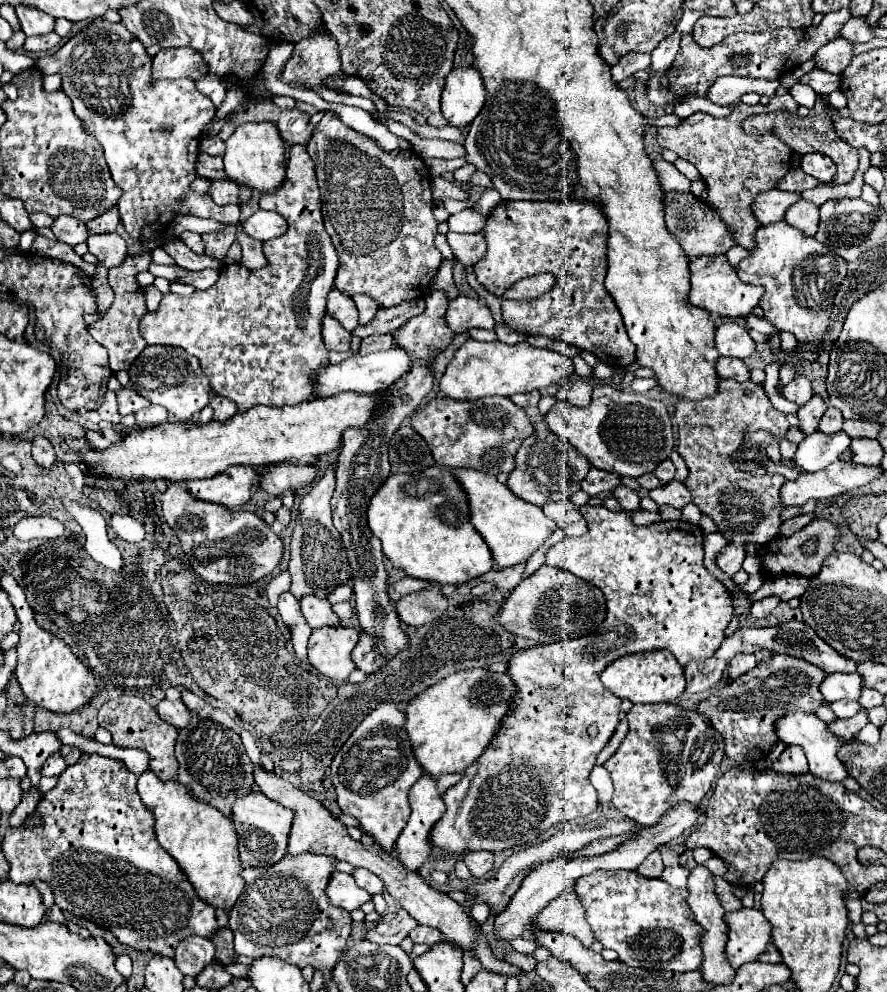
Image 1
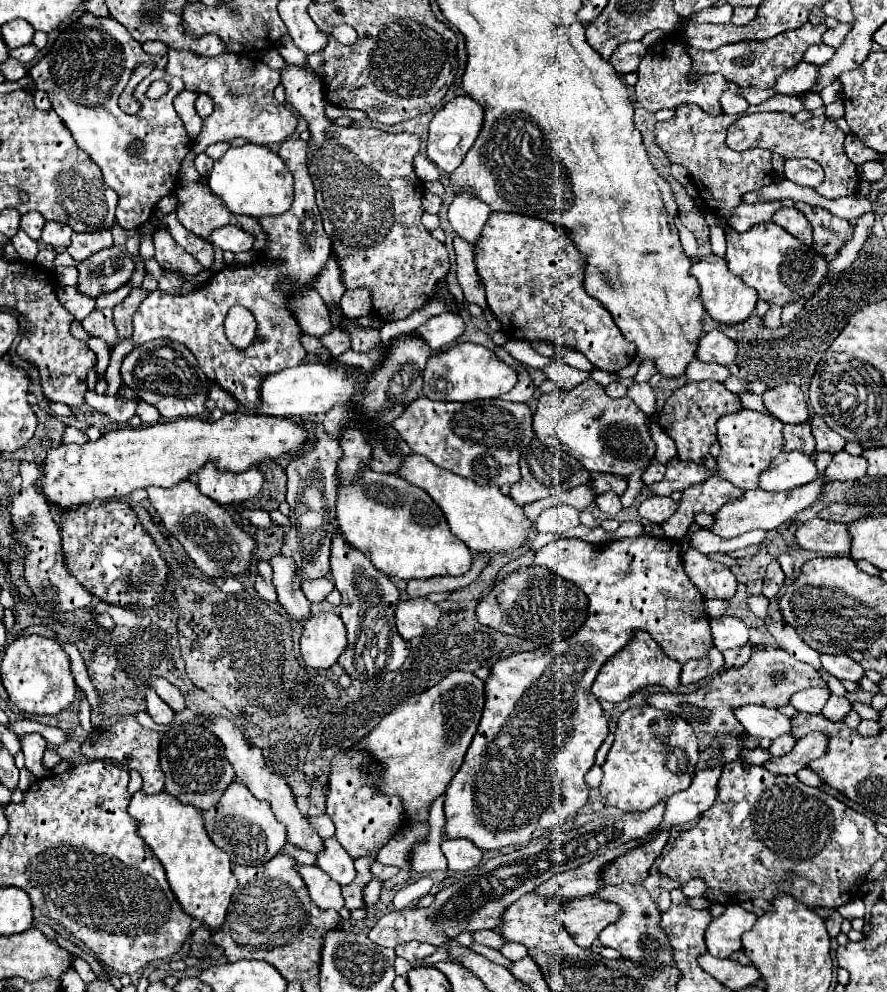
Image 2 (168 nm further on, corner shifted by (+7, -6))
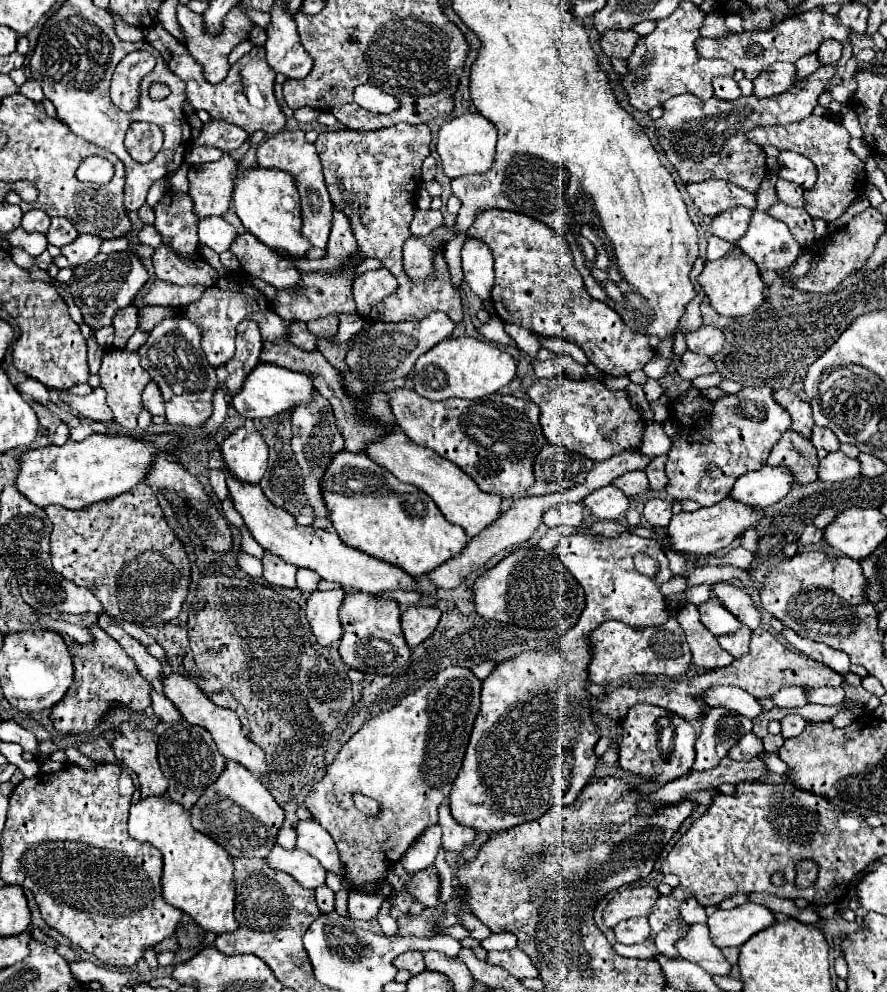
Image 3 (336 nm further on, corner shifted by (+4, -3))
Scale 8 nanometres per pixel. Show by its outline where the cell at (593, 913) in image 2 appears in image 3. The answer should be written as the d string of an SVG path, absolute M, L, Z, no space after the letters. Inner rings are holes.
M626 887L620 889L604 909L604 925L614 929L620 921L636 915L648 915L656 899L660 897L658 889L654 887Z

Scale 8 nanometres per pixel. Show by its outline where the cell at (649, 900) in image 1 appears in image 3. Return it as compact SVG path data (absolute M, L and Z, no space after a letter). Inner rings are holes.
M636 917L636 919L626 919L624 923L618 923L614 927L614 935L618 943L634 945L634 943L646 943L648 937L652 935L652 929L646 917Z

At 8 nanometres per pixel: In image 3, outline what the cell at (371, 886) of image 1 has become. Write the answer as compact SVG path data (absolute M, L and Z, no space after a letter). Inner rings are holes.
M314 819L298 821L296 831L298 831L296 849L302 849L302 851L310 853L312 857L316 857L326 871L332 871L340 877L344 875L344 865L340 861L336 841L324 827L320 827L320 823L316 823Z

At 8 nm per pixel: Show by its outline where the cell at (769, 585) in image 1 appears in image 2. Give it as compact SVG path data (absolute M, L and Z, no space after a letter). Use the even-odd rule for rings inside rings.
M707 600L707 602L705 602L705 612L707 612L707 616L715 618L715 616L725 614L729 606L731 606L729 602L721 602L721 600Z

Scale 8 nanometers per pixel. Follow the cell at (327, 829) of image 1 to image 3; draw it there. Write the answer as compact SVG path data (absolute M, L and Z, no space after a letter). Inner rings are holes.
M168 673L164 679L164 695L178 707L178 711L182 713L182 717L192 723L192 725L200 725L204 727L206 731L210 731L214 743L218 745L218 751L230 759L230 761L236 761L240 765L244 765L248 771L256 773L258 777L268 777L268 767L266 767L266 759L264 759L264 749L258 747L256 743L252 743L244 733L242 733L242 725L240 725L240 719L234 711L230 709L224 709L224 707L218 707L214 705L200 689L194 681L182 677L182 675L176 675L176 673Z

